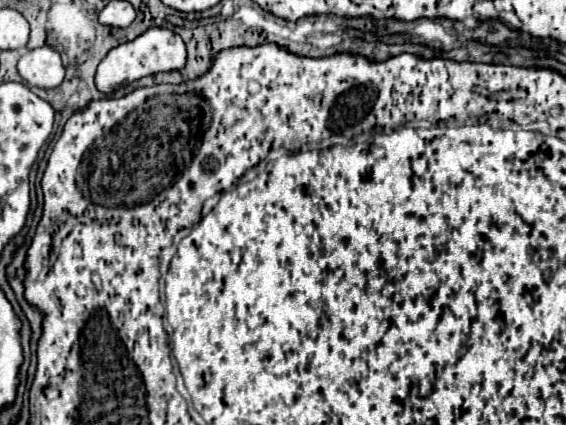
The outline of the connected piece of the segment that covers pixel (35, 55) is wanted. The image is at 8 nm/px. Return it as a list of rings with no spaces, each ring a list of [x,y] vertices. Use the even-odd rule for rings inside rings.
[[[41,46],[23,52],[17,70],[29,86],[37,88],[57,88],[65,78],[65,68],[55,46]]]

